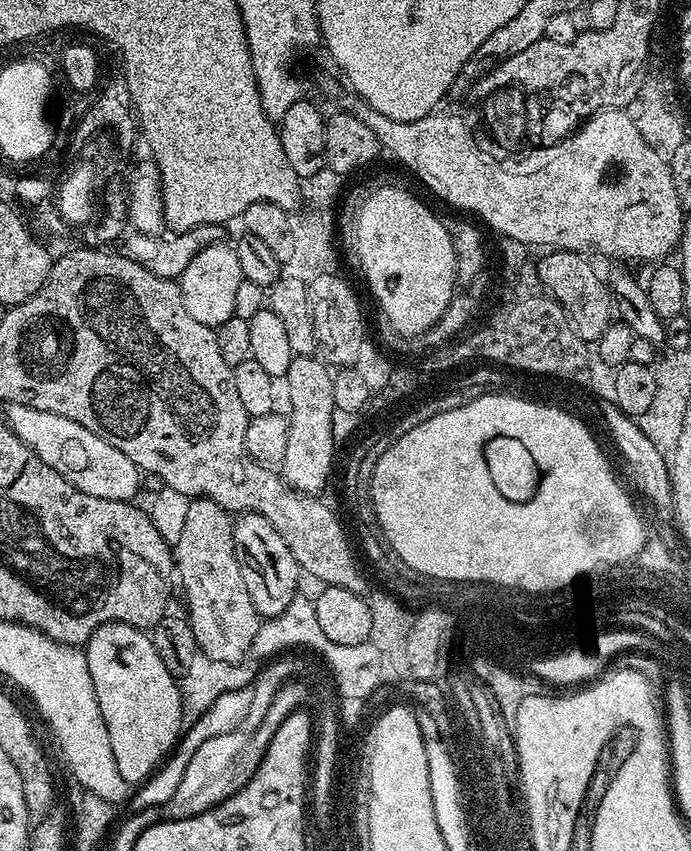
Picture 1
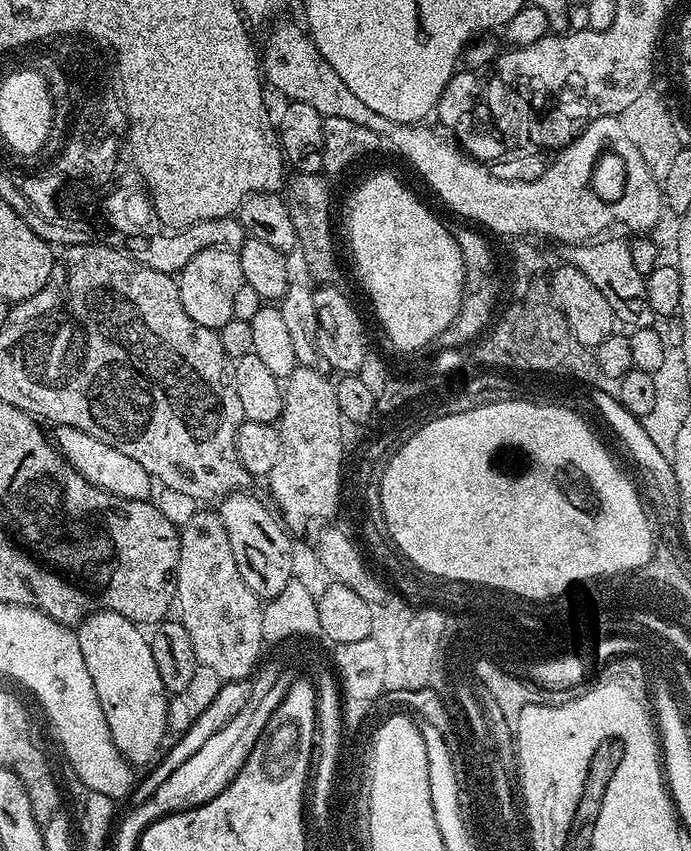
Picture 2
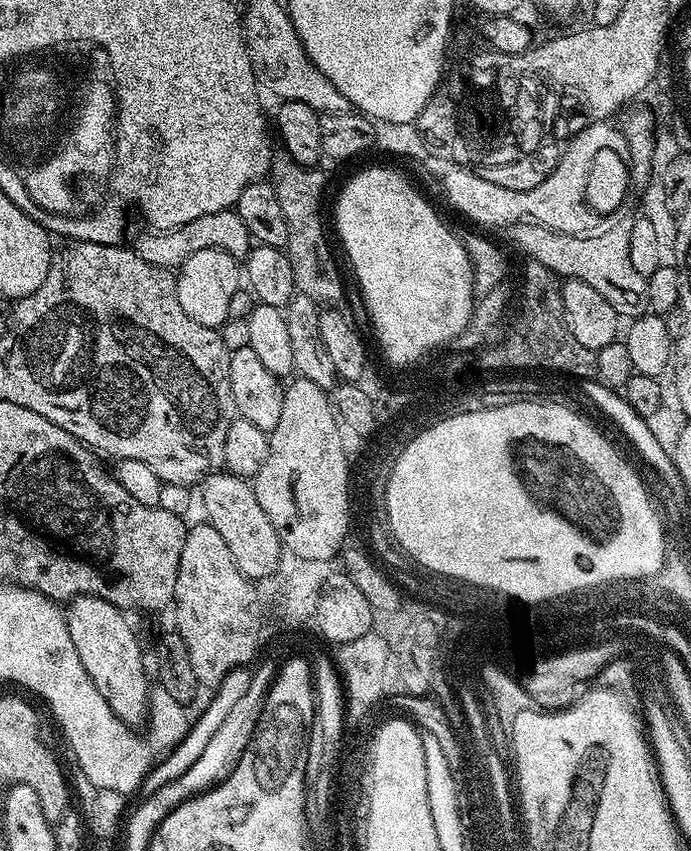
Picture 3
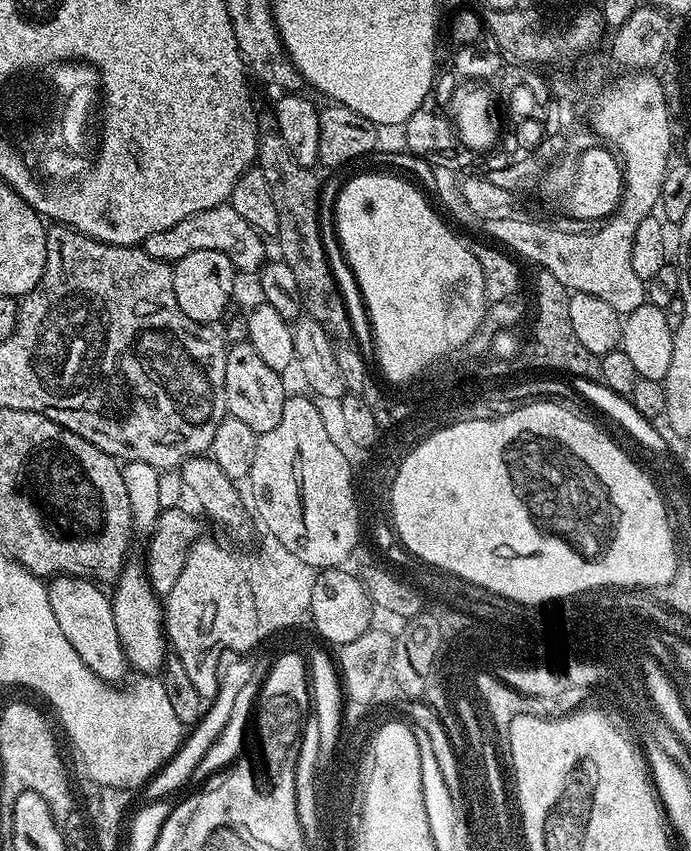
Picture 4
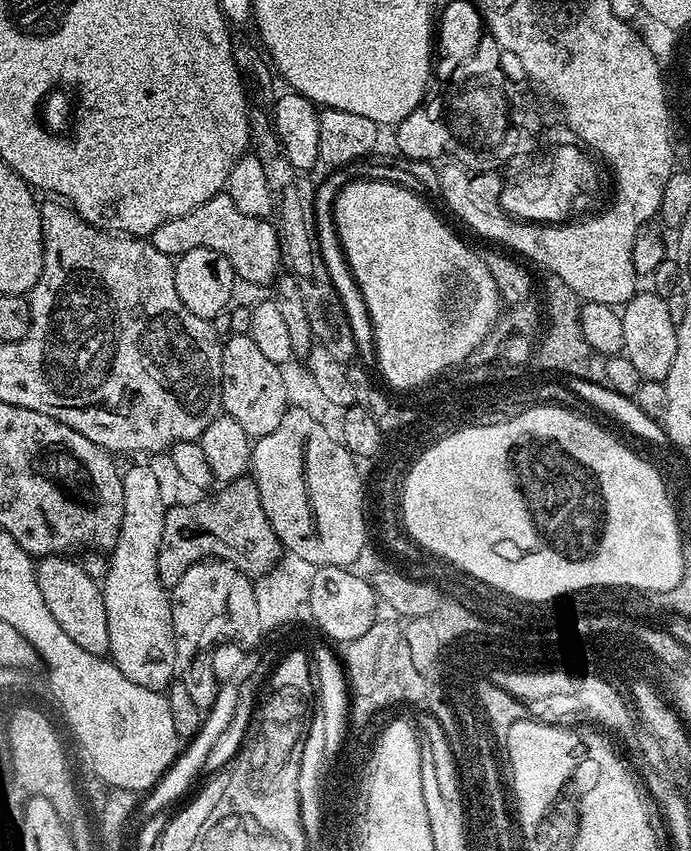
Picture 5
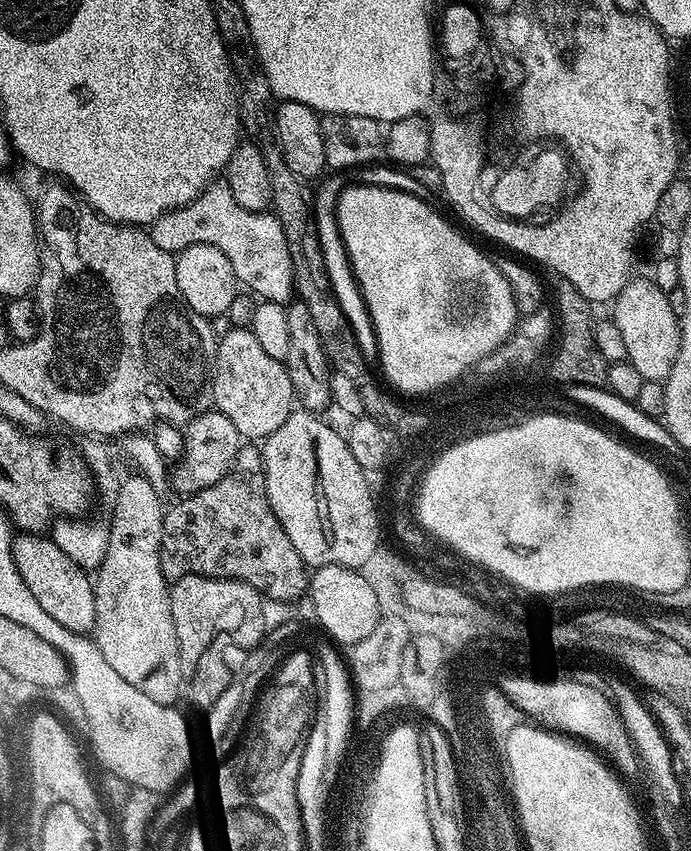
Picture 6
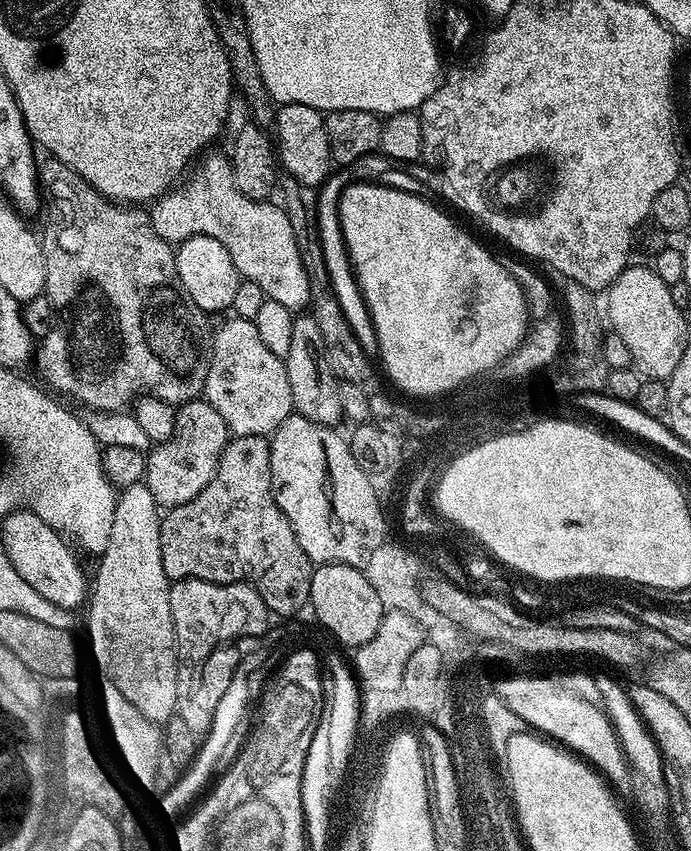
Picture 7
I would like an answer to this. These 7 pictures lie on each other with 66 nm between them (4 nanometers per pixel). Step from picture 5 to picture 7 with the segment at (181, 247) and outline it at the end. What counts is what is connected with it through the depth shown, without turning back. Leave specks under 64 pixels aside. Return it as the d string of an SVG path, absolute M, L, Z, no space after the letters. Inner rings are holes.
M211 152L199 157L183 183L151 205L154 234L173 246L191 236L214 238L226 246L226 254L230 254L241 277L262 286L267 299L282 302L293 314L307 309L312 291L287 211L279 203L246 198L236 189L231 159L225 153Z

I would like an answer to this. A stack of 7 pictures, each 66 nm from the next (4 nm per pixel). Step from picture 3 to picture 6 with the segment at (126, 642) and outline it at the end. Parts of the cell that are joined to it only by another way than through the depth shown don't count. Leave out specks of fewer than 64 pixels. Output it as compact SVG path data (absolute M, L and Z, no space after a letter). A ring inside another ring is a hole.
M20 534L13 539L12 557L30 594L38 598L38 604L66 630L88 634L96 626L96 589L90 576L44 534Z

